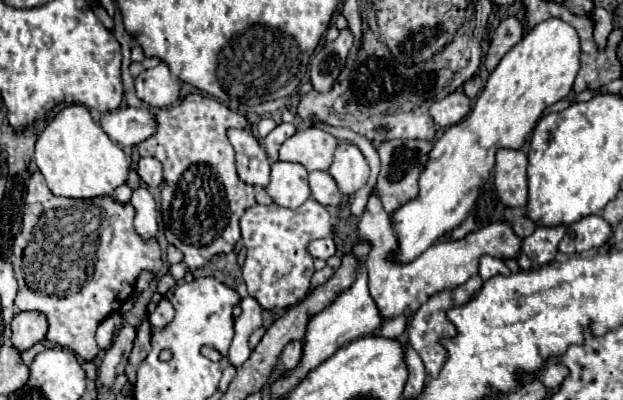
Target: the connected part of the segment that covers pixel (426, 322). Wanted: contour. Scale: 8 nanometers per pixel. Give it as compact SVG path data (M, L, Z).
M476 274L468 282L456 286L452 290L442 290L442 292L430 296L430 300L426 304L422 304L420 310L412 316L412 320L408 324L408 342L416 348L416 352L420 352L420 358L424 360L428 376L436 376L436 372L440 372L440 364L444 364L444 348L440 348L440 344L436 344L436 336L440 336L440 332L452 332L452 328L448 328L448 320L444 320L444 308L464 304L464 300L468 300L468 296L472 296L472 292L476 292L476 288L480 288L480 284L482 284L482 278Z

